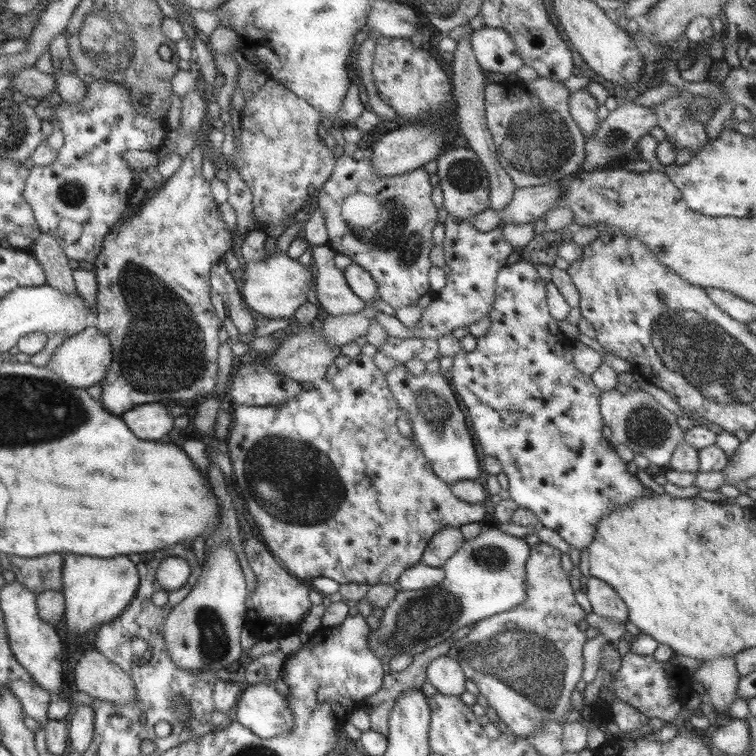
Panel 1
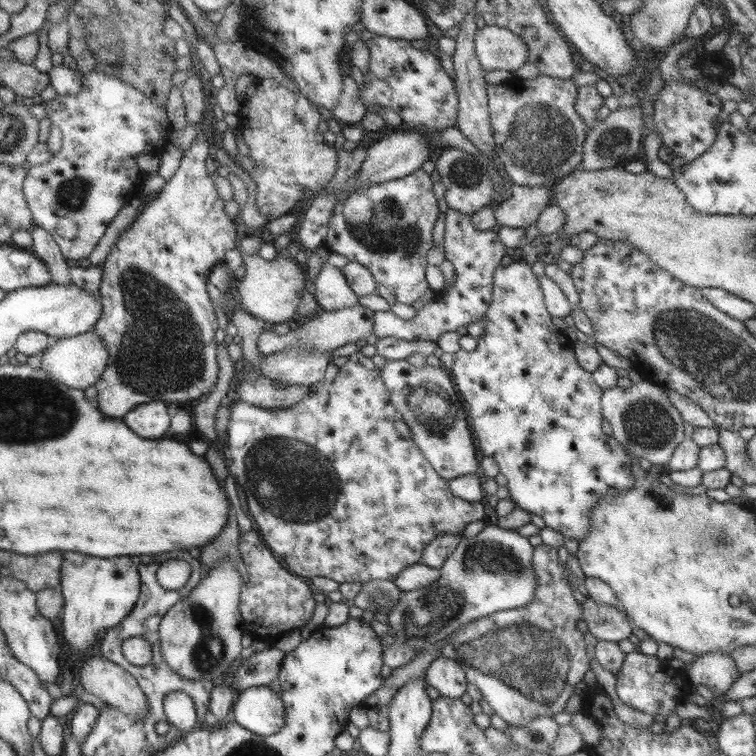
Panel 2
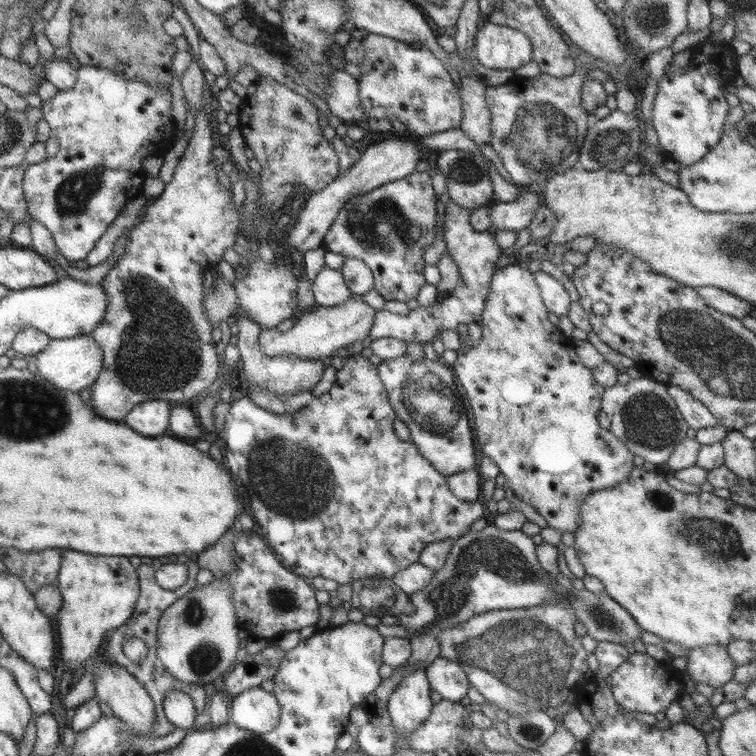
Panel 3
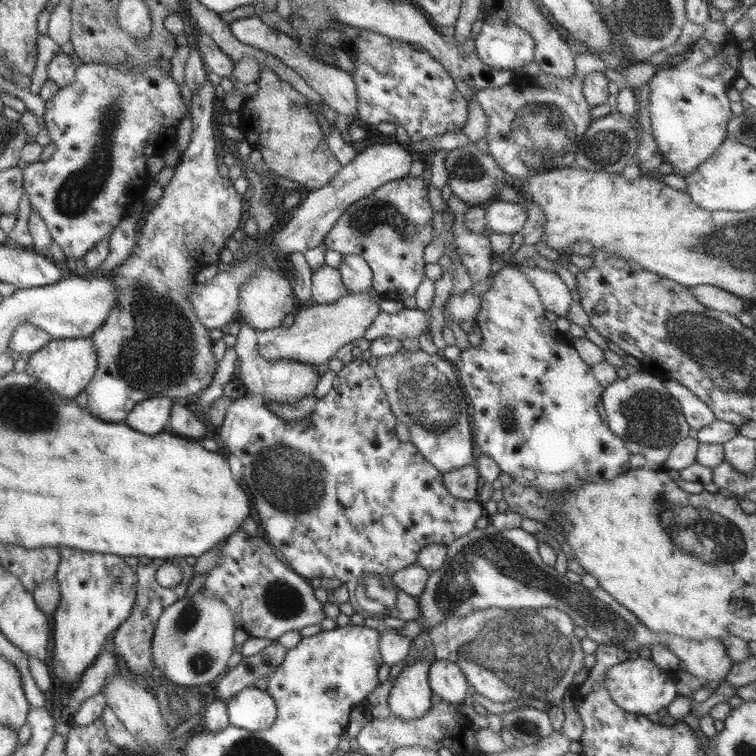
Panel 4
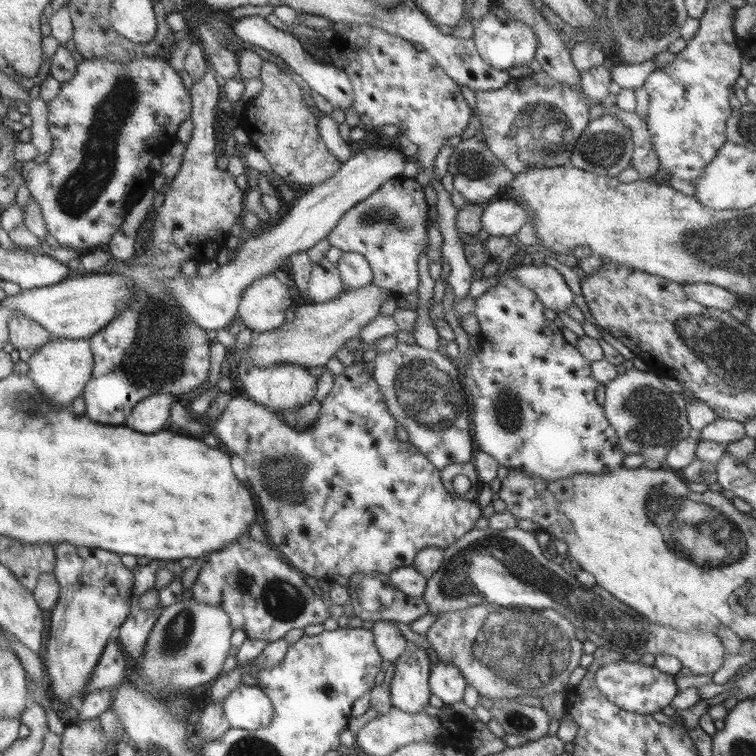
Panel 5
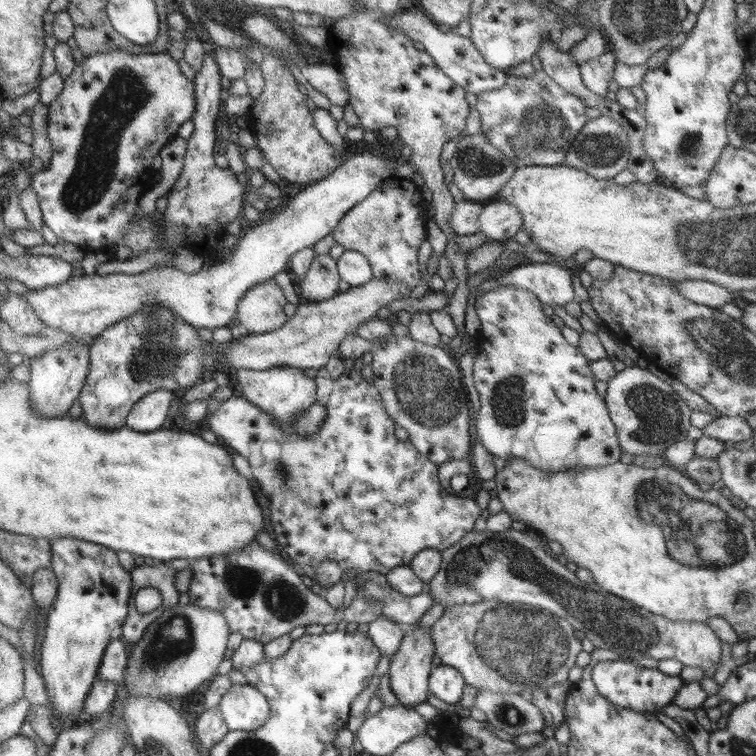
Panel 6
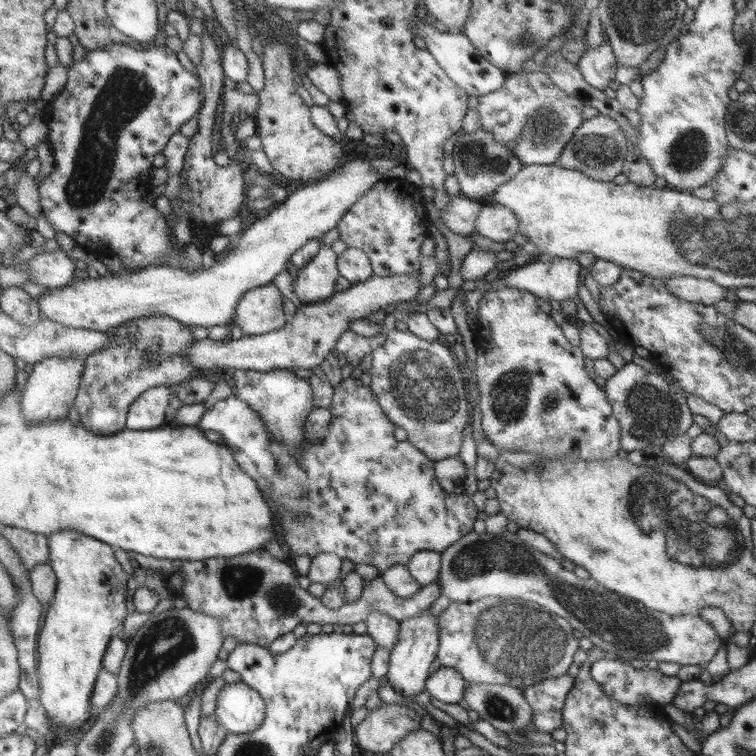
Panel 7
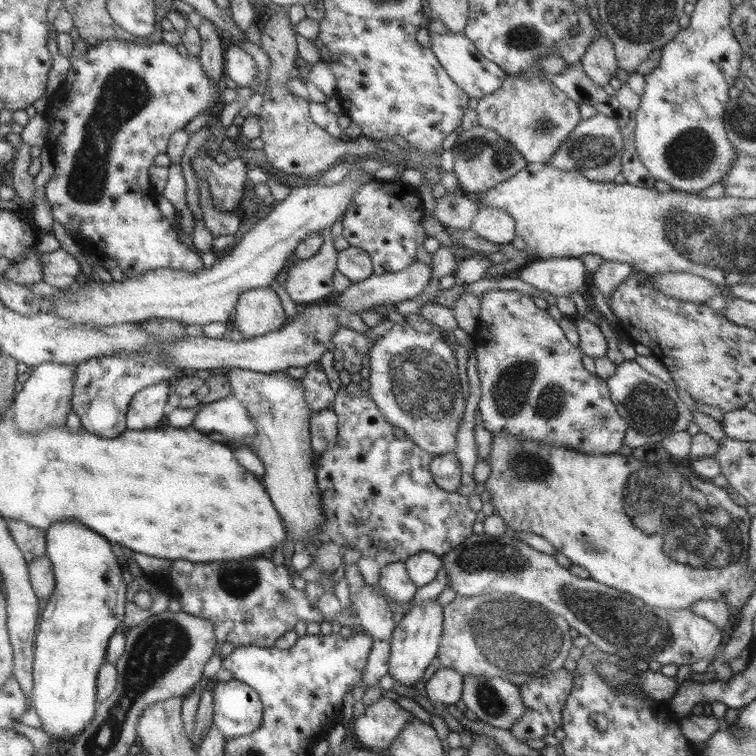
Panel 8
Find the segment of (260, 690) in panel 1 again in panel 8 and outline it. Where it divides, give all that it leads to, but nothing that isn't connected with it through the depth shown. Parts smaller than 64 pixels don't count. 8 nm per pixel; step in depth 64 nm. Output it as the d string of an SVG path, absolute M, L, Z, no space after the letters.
M237 679L218 681L212 688L212 723L222 732L224 740L252 733L262 723L263 707L258 694Z

